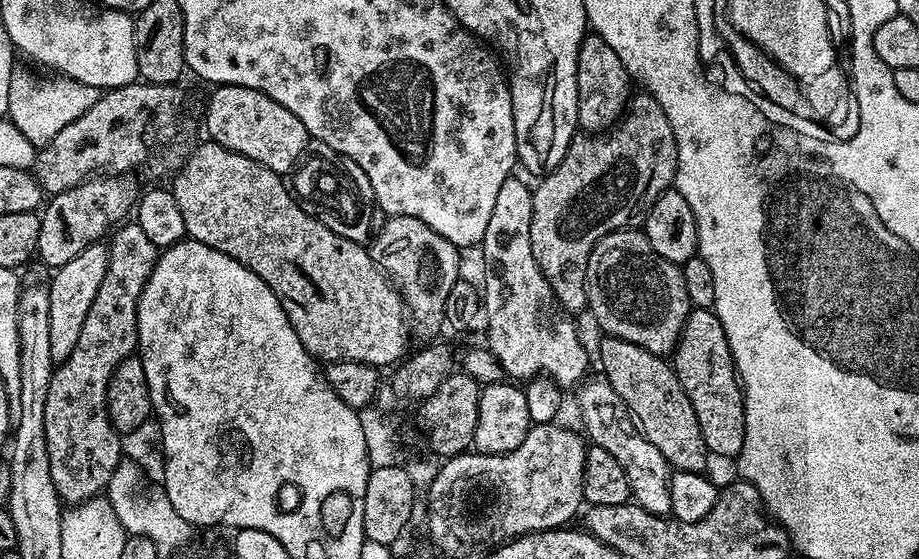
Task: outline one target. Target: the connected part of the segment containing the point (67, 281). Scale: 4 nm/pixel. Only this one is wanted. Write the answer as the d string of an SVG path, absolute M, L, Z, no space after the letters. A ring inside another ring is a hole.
M97 242L86 246L76 258L55 269L51 273L52 280L48 284L50 294L50 354L53 361L65 360L78 346L78 334L82 334L82 322L86 322L86 314L90 314L90 306L94 306L94 294L98 294L98 286L102 286L102 278L106 278L108 250L103 243Z

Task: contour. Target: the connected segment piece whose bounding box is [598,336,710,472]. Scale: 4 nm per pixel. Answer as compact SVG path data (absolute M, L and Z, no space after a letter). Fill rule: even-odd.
M604 336L598 355L603 379L613 387L615 394L628 407L629 414L636 420L641 434L662 454L668 465L677 472L704 472L710 453L698 426L698 414L682 390L676 371L663 356L650 354L634 346L634 342Z

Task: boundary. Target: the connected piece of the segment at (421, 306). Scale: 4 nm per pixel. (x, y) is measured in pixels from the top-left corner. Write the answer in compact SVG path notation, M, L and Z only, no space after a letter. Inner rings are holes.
M388 216L385 221L376 241L374 236L370 244L372 261L395 284L415 335L417 332L420 336L432 336L439 328L445 327L446 294L450 294L450 286L461 279L461 253L450 242L446 242L442 234L430 230L430 226L418 218Z

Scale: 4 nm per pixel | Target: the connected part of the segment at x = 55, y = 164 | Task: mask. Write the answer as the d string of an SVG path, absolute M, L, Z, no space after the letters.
M137 82L121 88L109 88L103 94L97 95L94 106L82 114L70 126L62 126L58 134L49 144L43 145L36 156L34 175L45 193L55 194L68 191L85 180L97 174L132 174L143 166L147 160L156 160L180 136L184 128L184 120L180 111L184 104L180 101L179 87L170 84L145 84Z

